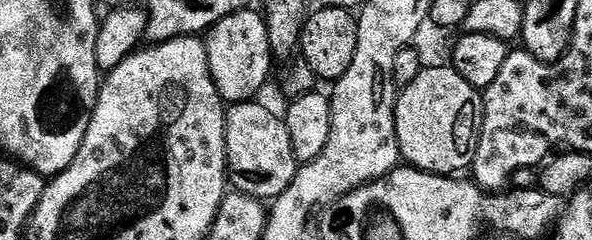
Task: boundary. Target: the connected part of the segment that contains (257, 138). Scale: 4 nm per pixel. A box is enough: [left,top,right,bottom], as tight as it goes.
[225,102,299,202]

